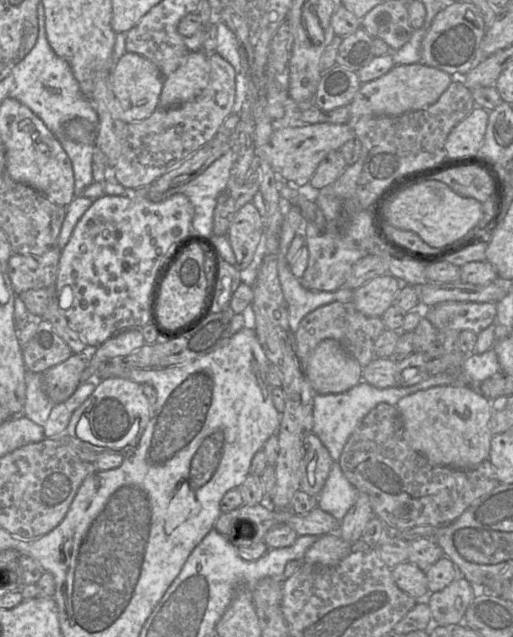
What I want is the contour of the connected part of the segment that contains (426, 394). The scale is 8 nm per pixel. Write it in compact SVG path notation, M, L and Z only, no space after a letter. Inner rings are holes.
M440 385L419 390L401 398L395 405L402 422L408 445L429 463L457 469L473 469L488 459L492 434L489 429L491 401L470 385Z

